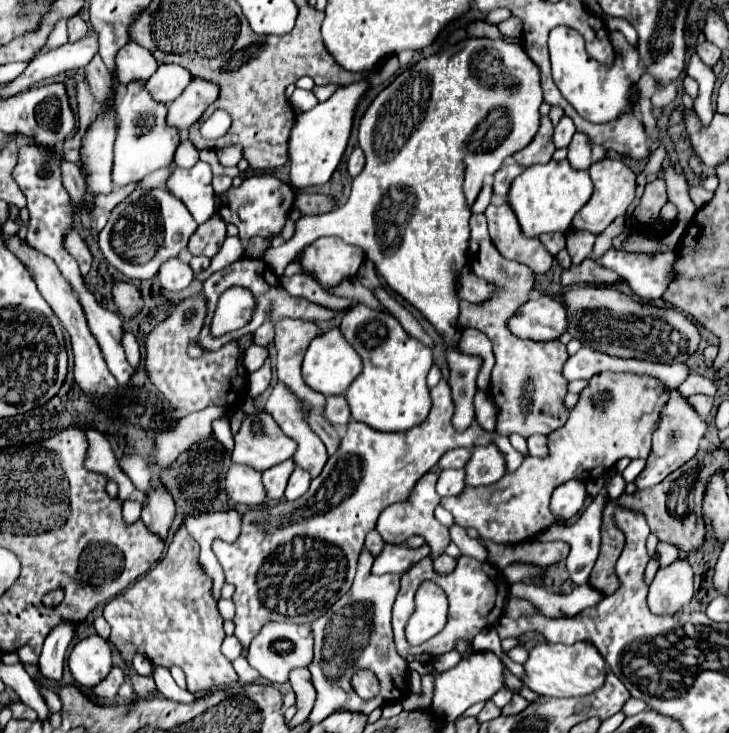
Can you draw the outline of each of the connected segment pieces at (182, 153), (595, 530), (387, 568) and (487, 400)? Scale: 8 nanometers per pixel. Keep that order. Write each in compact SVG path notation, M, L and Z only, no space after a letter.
M181 140L181 144L177 146L177 152L175 152L175 164L179 168L191 168L199 162L199 148L189 140Z
M607 486L593 498L593 502L585 508L581 518L573 526L553 526L549 530L539 532L537 540L565 540L571 546L567 556L567 570L575 584L585 584L593 570L593 564L599 556L601 544L601 520L603 506L607 502Z
M386 542L385 548L380 554L380 575L386 573L403 574L429 554L430 547L427 544L412 549Z
M475 392L475 414L477 414L477 420L479 424L485 428L485 430L495 430L495 406L493 406L493 400L487 392Z

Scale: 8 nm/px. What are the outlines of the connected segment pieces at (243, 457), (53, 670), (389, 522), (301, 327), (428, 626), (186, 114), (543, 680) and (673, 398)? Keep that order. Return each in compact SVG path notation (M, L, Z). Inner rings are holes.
M265 410L247 414L233 436L233 462L247 464L259 472L289 460L295 454L295 442L279 430L279 424Z
M61 622L57 628L53 628L43 644L41 656L39 656L39 670L45 678L59 682L63 674L63 662L67 648L75 636L77 624L75 622Z
M427 472L419 482L417 486L413 488L413 494L411 494L411 500L409 502L403 502L403 504L393 504L389 506L377 520L377 528L397 528L397 536L423 536L427 544L431 544L431 554L433 558L441 556L445 546L449 544L449 528L445 528L443 524L439 524L433 516L433 510L437 508L439 504L439 494L435 492L435 484L437 484L437 474L435 472Z
M283 318L275 326L275 348L277 348L277 378L283 382L293 394L309 404L311 408L323 410L325 396L315 394L301 376L301 360L313 338L321 334L321 328L315 322Z
M423 582L415 594L415 604L425 604L425 614L415 614L409 620L405 636L409 644L423 644L443 630L447 622L447 596L435 582Z
M195 78L179 98L175 98L169 104L169 114L167 114L167 124L177 126L177 128L189 128L193 126L207 106L215 102L219 96L219 88L215 82L207 82L203 78Z
M549 642L539 644L529 652L529 660L523 666L527 672L523 684L541 696L561 696L561 698L587 696L599 690L599 686L603 686L607 676L607 664L591 642L575 642L573 646ZM591 668L597 668L595 676L591 674Z
M671 390L669 402L661 410L661 424L659 424L657 432L653 434L653 448L651 448L651 454L647 458L647 466L635 478L635 486L637 488L655 486L665 476L669 476L673 470L677 470L687 460L691 460L695 456L695 452L699 450L699 442L705 434L705 428L707 428L705 422L695 414L695 410L685 402L685 398L677 390Z

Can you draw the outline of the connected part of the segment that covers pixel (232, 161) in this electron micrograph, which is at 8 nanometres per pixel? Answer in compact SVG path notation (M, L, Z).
M229 146L229 148L223 148L223 150L217 150L217 156L219 156L219 162L223 166L237 166L237 162L243 158L241 146Z

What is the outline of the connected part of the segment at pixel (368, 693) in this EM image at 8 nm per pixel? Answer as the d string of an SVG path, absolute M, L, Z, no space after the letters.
M359 670L357 674L353 676L353 688L355 688L355 692L357 692L363 700L369 700L378 694L380 686L373 672L370 670Z

